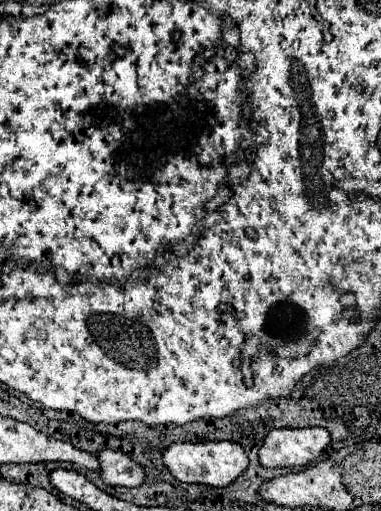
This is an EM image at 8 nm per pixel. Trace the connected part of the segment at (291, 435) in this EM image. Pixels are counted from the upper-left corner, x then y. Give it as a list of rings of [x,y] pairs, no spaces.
[[[279,428],[265,436],[259,462],[267,468],[293,468],[313,462],[331,442],[327,428]]]

